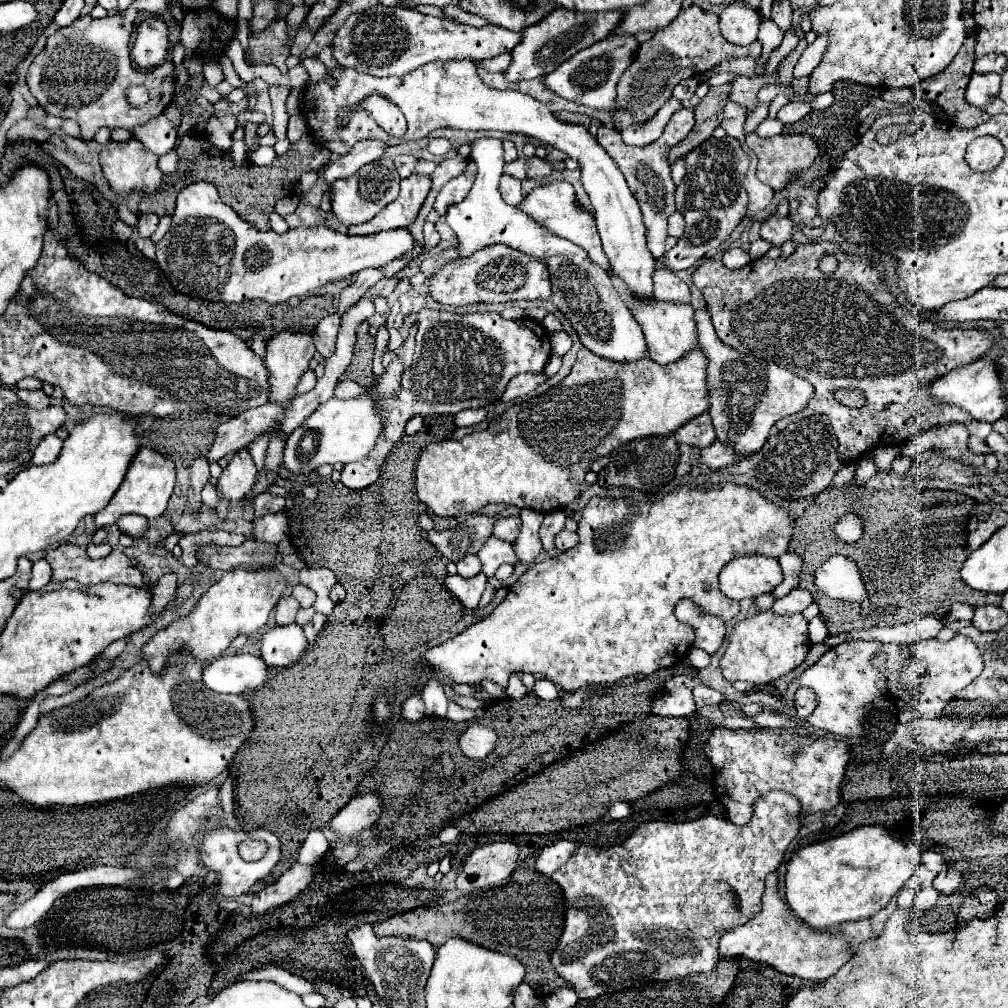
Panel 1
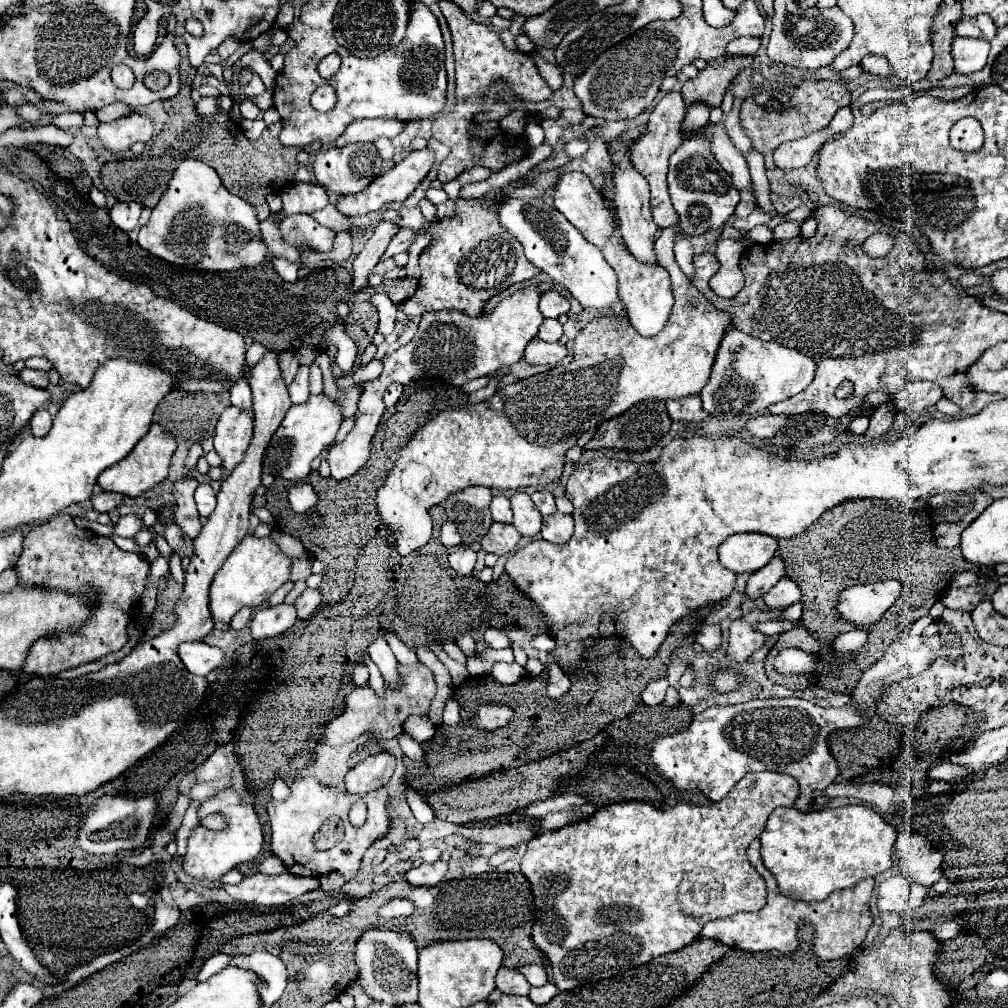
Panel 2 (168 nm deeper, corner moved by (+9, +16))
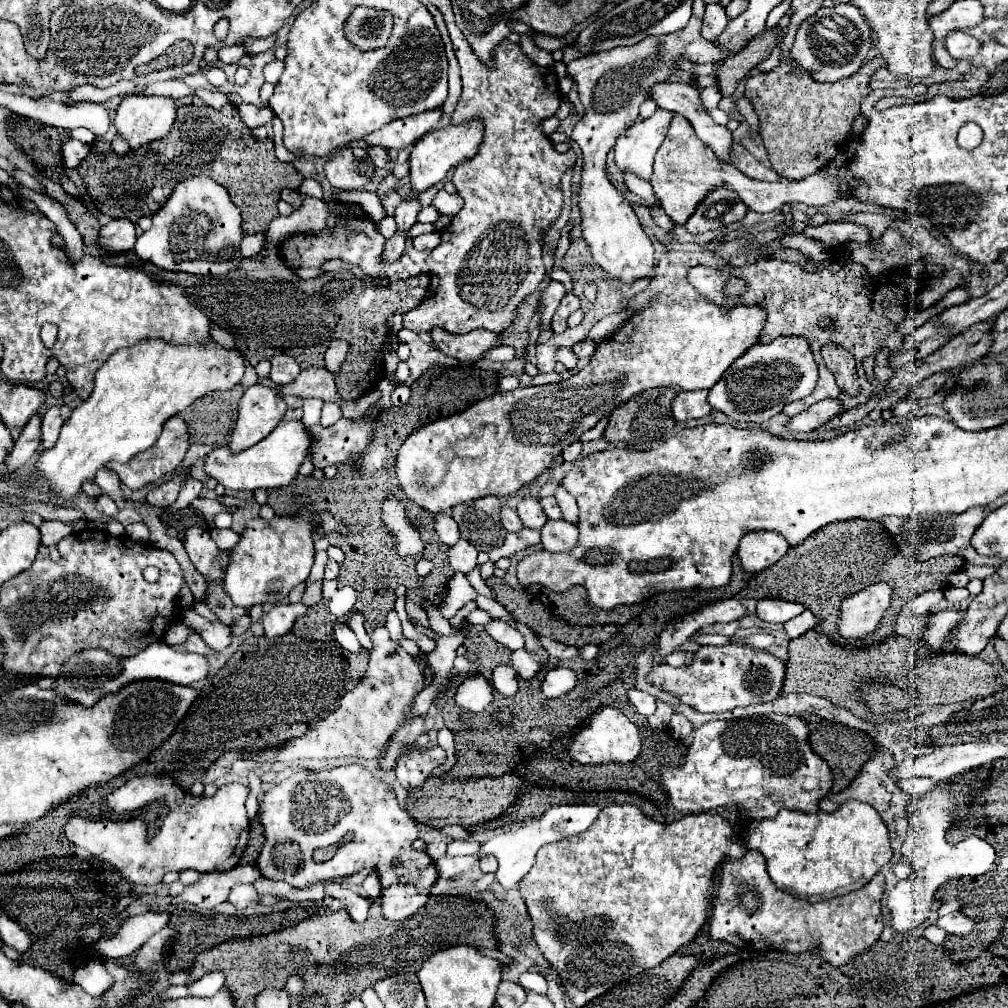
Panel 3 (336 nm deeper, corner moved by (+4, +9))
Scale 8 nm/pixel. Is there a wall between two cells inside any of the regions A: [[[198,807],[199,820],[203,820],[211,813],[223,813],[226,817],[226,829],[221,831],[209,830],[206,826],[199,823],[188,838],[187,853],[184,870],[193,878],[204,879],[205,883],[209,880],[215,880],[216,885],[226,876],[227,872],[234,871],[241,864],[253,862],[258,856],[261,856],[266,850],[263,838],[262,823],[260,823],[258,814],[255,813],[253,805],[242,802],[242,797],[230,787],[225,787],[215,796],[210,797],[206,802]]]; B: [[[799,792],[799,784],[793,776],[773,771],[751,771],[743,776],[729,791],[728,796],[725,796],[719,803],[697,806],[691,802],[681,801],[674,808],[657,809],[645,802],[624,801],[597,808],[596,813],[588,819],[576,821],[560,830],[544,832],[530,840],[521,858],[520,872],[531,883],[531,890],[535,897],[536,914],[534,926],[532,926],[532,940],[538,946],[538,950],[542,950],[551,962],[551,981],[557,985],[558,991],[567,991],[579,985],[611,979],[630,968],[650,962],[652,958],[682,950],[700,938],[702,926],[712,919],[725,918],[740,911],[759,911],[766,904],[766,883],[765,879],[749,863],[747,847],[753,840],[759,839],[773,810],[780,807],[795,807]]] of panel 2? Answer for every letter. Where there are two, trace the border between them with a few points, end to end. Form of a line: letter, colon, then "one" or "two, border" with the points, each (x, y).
A: one
B: one

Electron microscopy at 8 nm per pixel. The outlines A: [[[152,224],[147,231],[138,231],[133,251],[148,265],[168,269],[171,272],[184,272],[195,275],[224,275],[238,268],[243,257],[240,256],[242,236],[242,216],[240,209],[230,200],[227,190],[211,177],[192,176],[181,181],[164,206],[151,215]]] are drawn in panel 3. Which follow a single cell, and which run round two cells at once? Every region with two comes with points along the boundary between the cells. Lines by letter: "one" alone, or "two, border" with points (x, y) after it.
A: one

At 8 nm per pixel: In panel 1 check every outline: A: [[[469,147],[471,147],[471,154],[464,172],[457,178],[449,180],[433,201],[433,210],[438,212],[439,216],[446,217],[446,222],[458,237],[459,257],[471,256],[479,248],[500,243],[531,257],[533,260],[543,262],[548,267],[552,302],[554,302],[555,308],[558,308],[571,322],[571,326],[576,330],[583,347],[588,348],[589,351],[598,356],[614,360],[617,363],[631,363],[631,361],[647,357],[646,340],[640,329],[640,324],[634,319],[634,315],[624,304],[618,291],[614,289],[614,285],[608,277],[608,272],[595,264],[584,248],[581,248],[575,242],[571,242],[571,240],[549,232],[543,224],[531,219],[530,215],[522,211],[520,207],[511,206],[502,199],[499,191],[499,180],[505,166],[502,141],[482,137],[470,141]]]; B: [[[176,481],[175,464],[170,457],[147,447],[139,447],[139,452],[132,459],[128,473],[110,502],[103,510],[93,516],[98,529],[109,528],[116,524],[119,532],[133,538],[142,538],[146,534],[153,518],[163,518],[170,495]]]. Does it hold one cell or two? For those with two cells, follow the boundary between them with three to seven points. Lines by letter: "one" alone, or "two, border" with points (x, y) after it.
A: two, border (469, 159), (476, 164), (474, 181), (467, 194), (458, 202), (454, 202), (445, 215)
B: two, border (151, 522), (143, 515), (129, 512), (124, 513), (115, 523)

